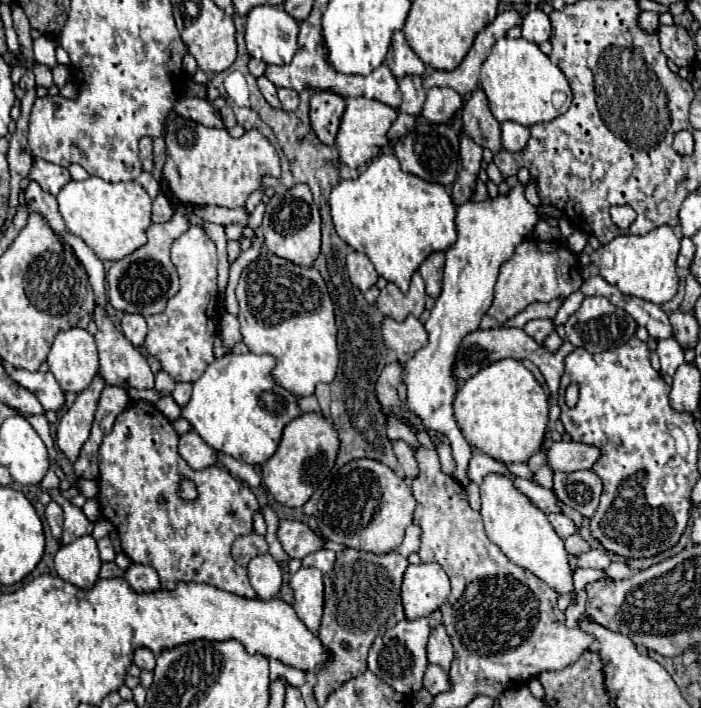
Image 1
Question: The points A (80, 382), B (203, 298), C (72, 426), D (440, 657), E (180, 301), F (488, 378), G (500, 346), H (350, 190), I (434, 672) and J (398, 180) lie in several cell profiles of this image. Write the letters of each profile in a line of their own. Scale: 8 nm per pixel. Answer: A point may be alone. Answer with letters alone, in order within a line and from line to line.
A
B E
C
D
F
G
H J
I

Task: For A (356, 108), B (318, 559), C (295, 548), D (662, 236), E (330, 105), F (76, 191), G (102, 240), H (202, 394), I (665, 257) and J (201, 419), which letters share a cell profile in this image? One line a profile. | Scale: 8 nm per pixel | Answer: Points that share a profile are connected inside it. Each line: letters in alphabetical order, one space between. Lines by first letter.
A
B
C
D I
E
F G
H J

